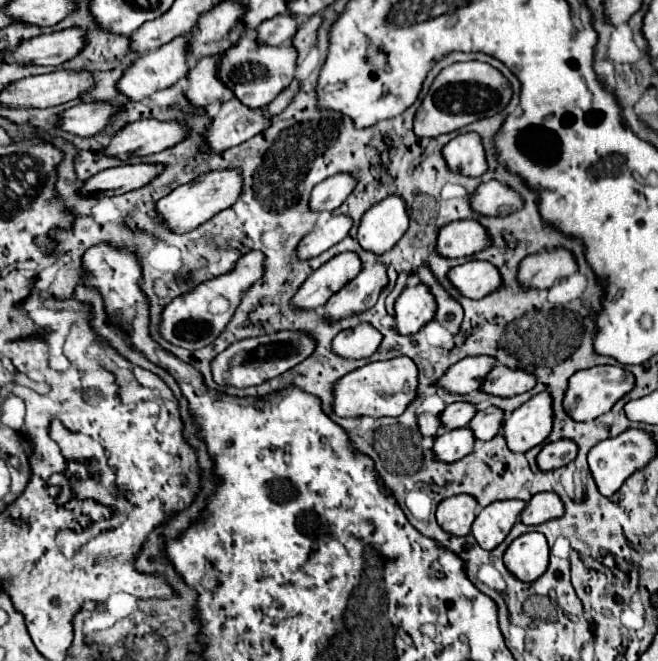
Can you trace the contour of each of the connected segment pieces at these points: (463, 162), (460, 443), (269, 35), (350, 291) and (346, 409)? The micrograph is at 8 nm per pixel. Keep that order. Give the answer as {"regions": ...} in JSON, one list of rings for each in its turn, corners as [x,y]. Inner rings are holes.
{"regions":[[[[467,132],[455,136],[445,148],[443,156],[447,160],[447,166],[453,172],[461,172],[465,176],[483,176],[487,166],[485,148],[481,142],[481,136],[477,132]]],[[[467,426],[461,430],[447,430],[441,432],[435,440],[433,452],[439,460],[443,462],[455,462],[461,460],[463,456],[471,454],[475,446],[475,438],[473,438],[473,430],[469,430]]],[[[279,14],[277,18],[265,20],[257,32],[259,32],[259,42],[263,44],[271,44],[271,46],[281,46],[285,40],[293,38],[297,34],[299,28],[299,20],[297,18],[289,18],[289,14]]],[[[377,262],[371,268],[365,268],[349,284],[345,284],[335,296],[325,304],[325,314],[339,320],[351,314],[365,312],[375,306],[379,294],[389,284],[387,266]]],[[[391,358],[365,364],[335,384],[335,414],[337,416],[401,416],[405,408],[417,398],[417,364],[407,358]]]]}

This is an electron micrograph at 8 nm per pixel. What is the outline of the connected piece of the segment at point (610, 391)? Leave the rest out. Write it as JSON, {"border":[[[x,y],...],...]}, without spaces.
{"border":[[[593,366],[587,370],[579,370],[569,380],[569,390],[565,394],[563,406],[567,414],[575,420],[589,422],[599,418],[601,414],[609,412],[617,400],[621,400],[625,394],[633,390],[633,374],[629,374],[621,366]]]}

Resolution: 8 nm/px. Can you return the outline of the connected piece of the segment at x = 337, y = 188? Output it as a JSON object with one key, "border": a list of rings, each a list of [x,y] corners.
{"border":[[[341,172],[341,174],[335,174],[333,178],[325,178],[325,182],[313,188],[309,206],[319,212],[323,210],[333,212],[353,192],[353,186],[357,186],[357,178],[353,178],[353,174]]]}

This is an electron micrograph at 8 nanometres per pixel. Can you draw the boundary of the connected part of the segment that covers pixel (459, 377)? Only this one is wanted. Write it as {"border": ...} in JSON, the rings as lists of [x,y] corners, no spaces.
{"border":[[[477,356],[477,358],[463,358],[461,362],[453,364],[447,374],[439,380],[439,386],[447,388],[449,392],[457,394],[469,394],[473,390],[481,388],[481,382],[485,382],[485,374],[495,366],[493,358]]]}

